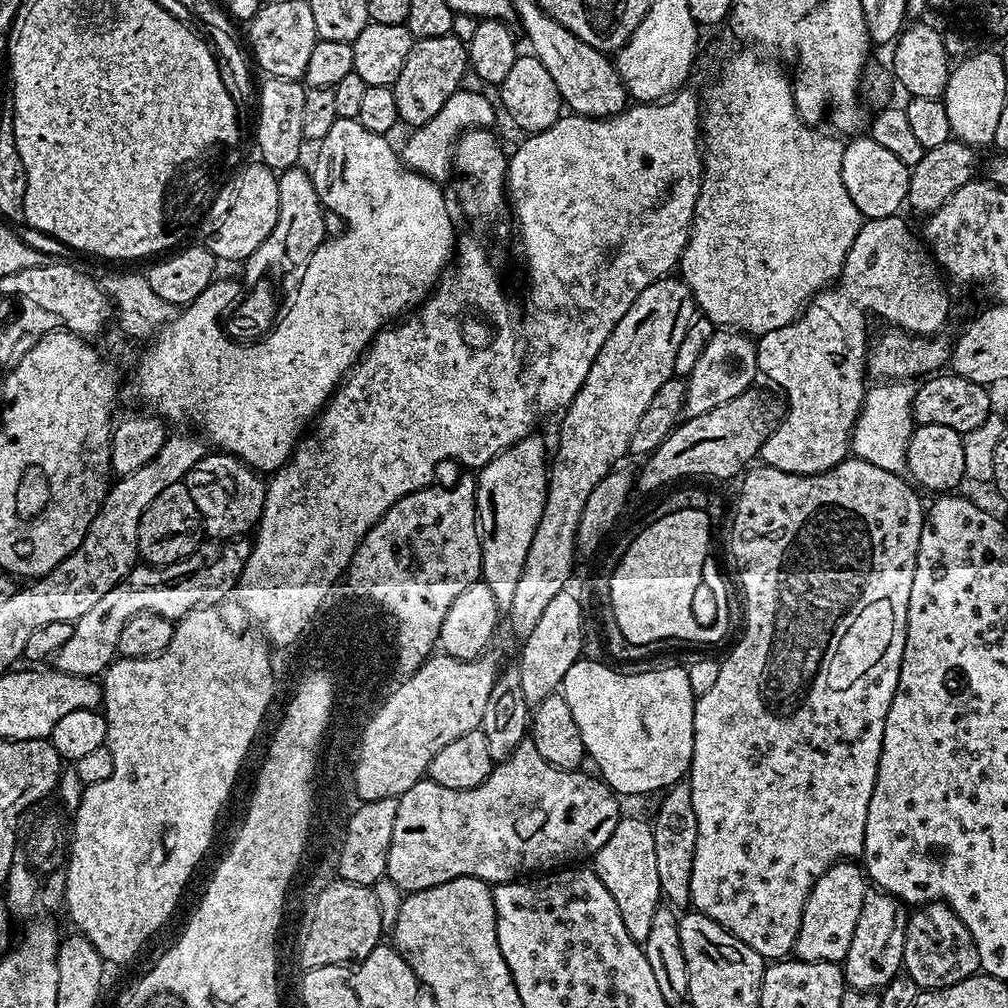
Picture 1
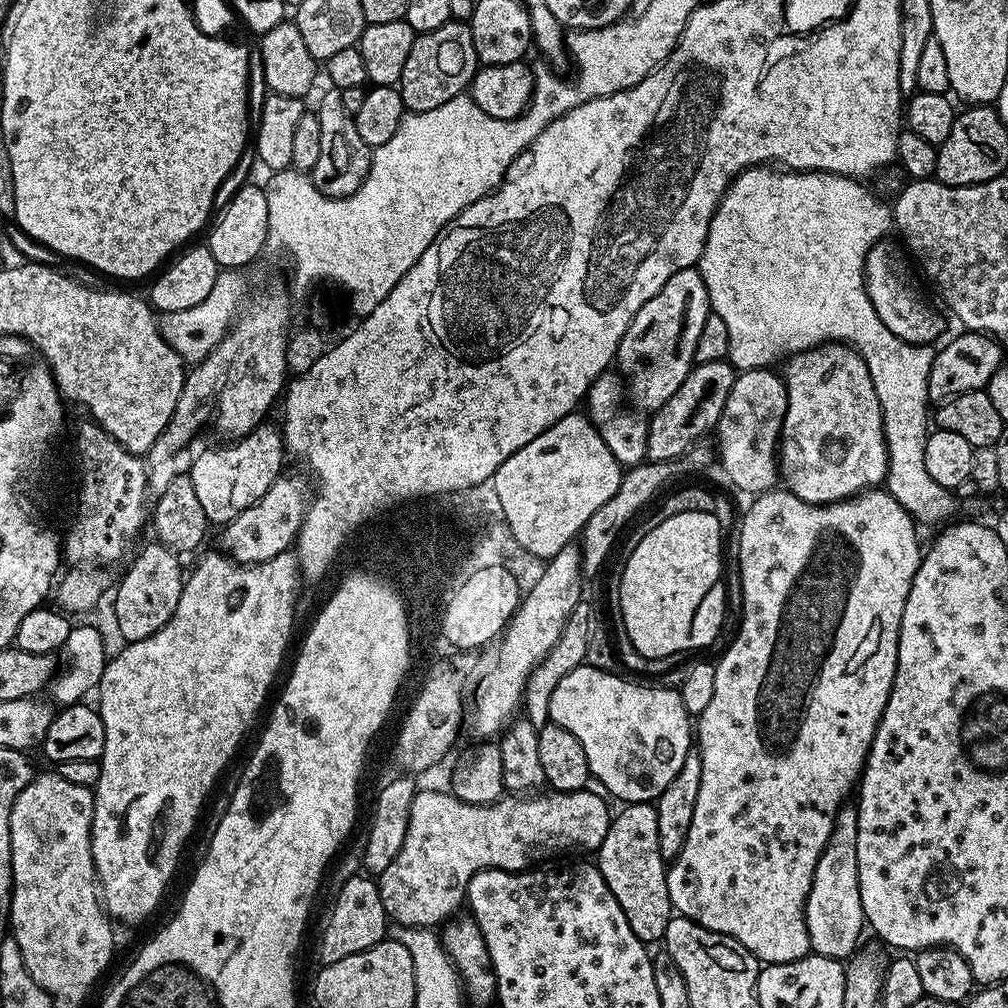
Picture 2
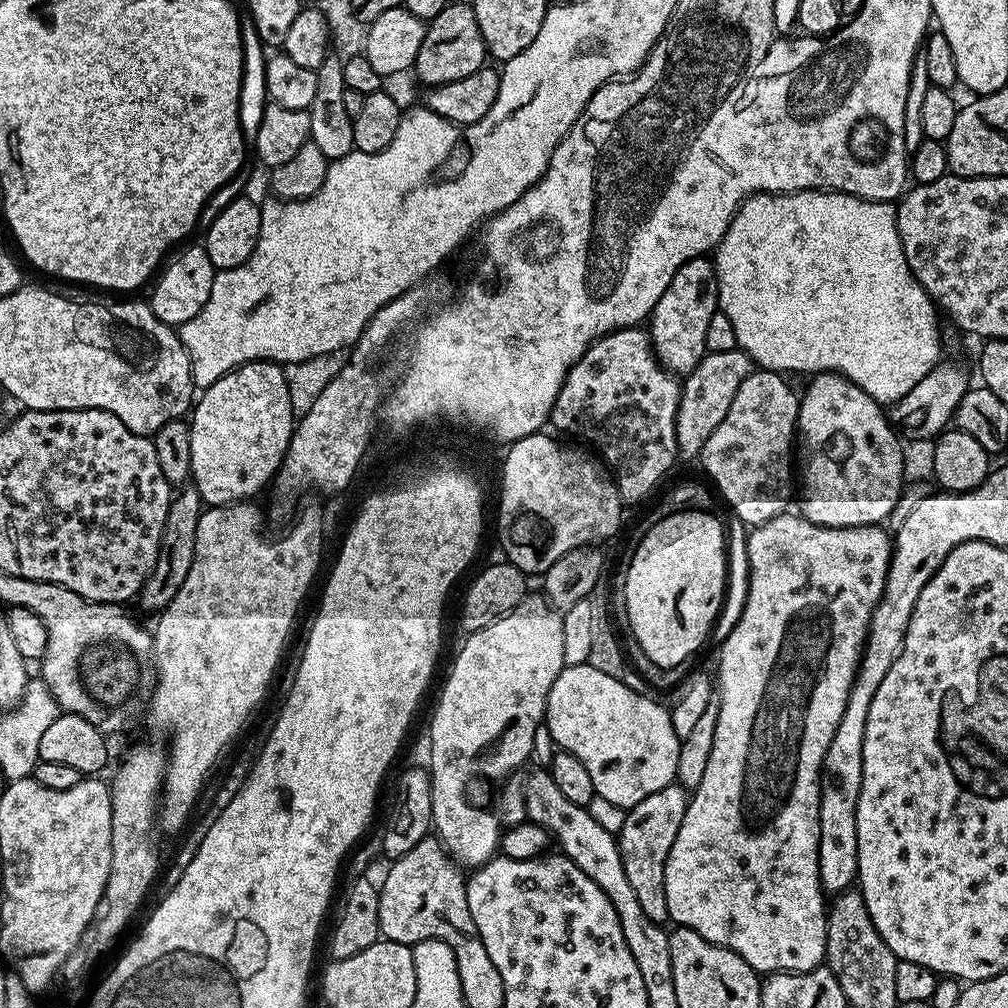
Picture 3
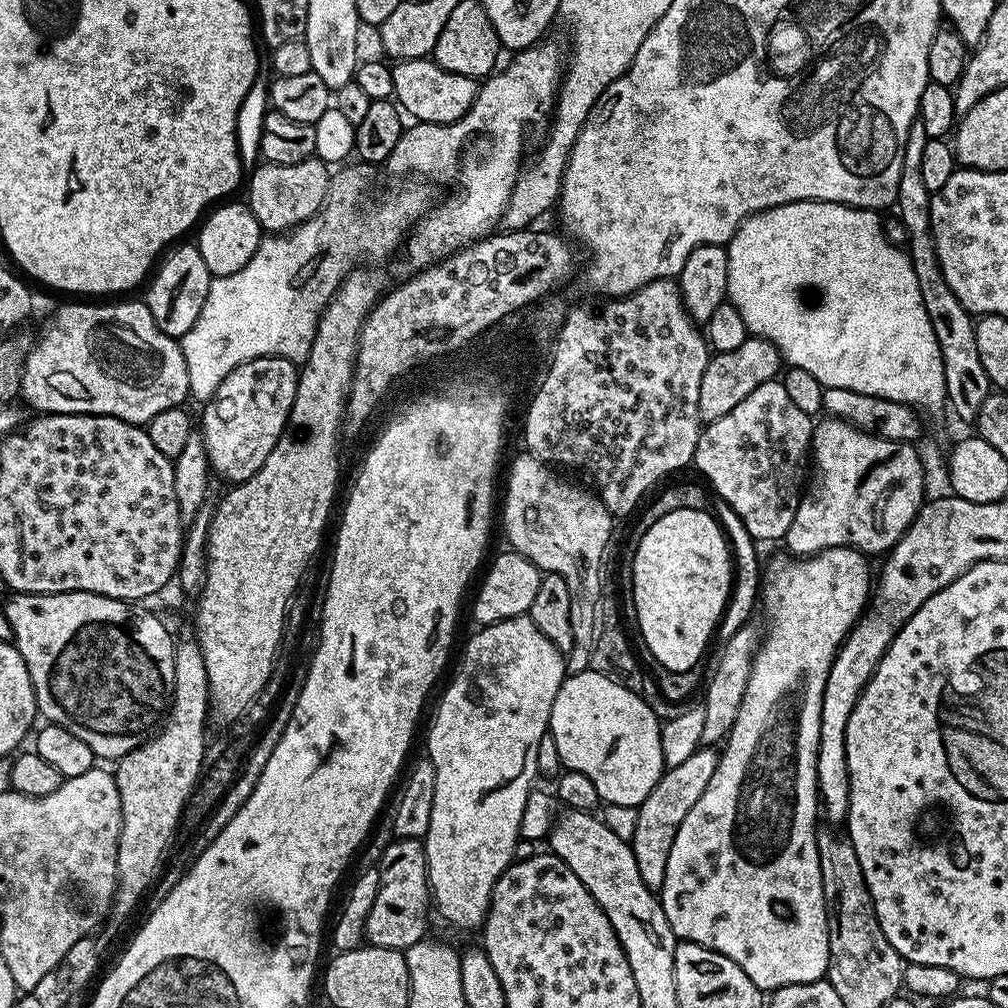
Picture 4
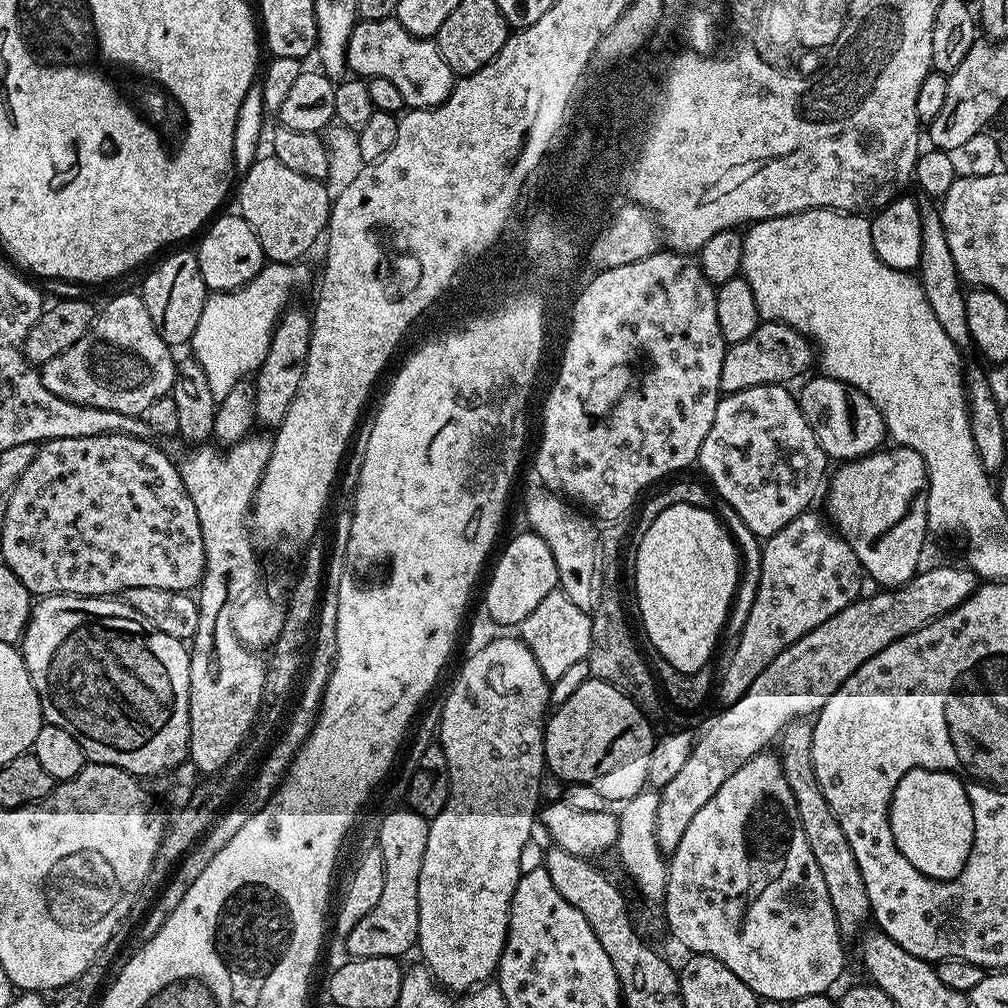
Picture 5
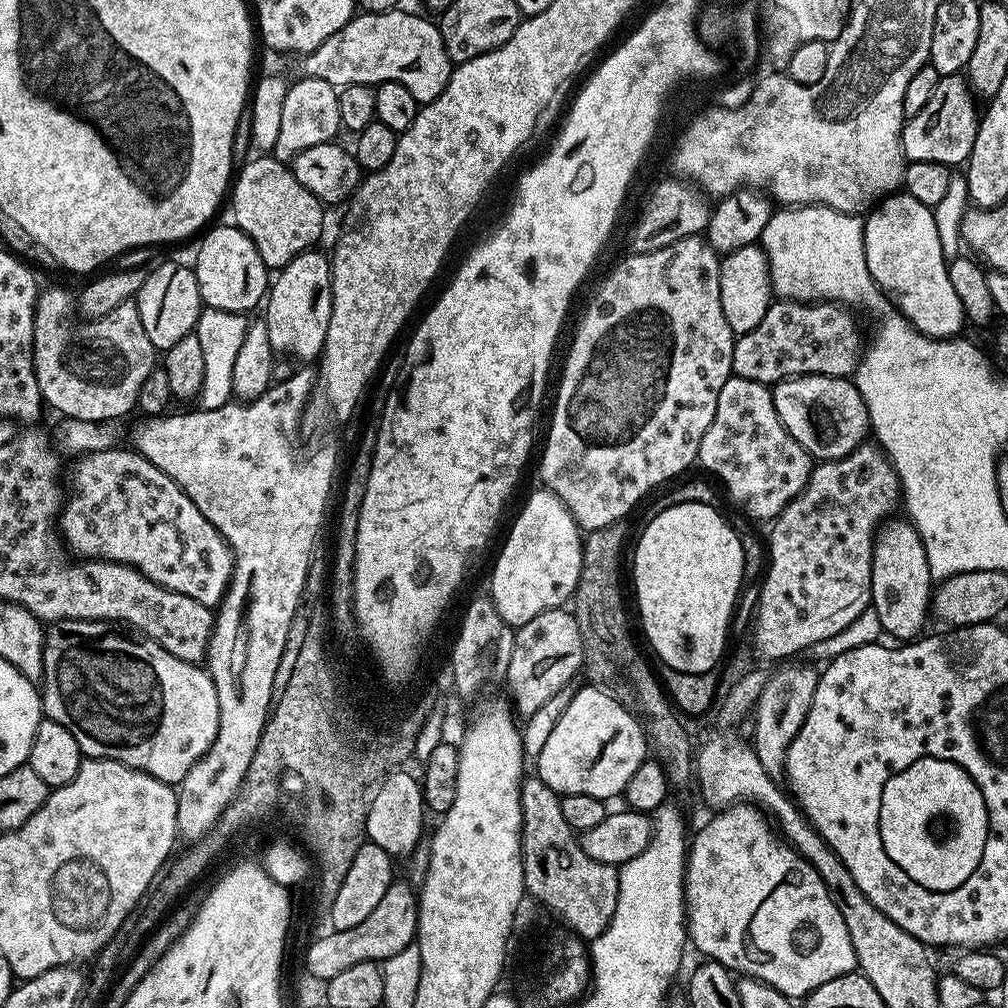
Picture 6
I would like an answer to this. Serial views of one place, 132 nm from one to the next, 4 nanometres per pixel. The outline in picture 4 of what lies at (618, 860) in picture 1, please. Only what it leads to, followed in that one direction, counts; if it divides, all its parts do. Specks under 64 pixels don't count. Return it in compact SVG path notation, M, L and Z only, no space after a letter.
M702 746L686 762L667 769L660 781L650 790L648 797L636 809L638 826L634 826L634 834L630 841L634 862L638 862L638 874L642 874L642 882L652 892L659 893L662 882L666 878L666 858L670 858L670 846L674 846L674 834L678 834L678 826L682 826L682 818L690 814L694 802L702 798L702 790L710 786L710 778L714 778L714 770L720 757L717 749Z

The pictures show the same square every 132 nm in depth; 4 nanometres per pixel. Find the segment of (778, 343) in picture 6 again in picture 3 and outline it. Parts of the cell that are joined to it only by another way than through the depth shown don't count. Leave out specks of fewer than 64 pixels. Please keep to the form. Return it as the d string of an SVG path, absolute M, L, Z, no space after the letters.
M735 348L722 354L708 352L698 362L696 369L683 377L676 419L676 451L681 457L699 457L700 451L706 446L706 438L710 438L718 422L726 418L726 410L730 410L730 402L734 402L738 386L746 382L753 370L752 359L739 348Z

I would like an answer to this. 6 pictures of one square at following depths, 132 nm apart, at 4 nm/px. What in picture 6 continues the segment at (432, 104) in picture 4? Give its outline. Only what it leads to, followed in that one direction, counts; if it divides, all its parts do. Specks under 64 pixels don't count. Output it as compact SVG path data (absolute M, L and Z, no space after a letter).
M397 10L391 12L366 12L361 11L353 15L352 20L338 34L330 34L322 46L318 46L314 51L307 53L303 57L303 75L322 78L326 82L343 86L346 84L371 84L373 86L382 82L402 82L410 94L422 106L428 104L446 86L446 82L452 77L454 67L446 54L446 46L442 42L442 34L435 23L427 20L427 15L416 15L414 13L402 13Z

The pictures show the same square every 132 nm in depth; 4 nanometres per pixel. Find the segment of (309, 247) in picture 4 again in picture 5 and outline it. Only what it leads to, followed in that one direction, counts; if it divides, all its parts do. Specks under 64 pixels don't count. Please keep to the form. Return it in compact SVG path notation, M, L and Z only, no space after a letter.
M268 262L255 278L243 284L242 287L232 292L212 292L209 295L208 300L202 306L202 318L198 318L198 326L192 335L190 352L202 366L202 370L206 372L206 382L210 382L210 394L214 394L218 402L226 398L226 394L233 390L239 380L255 373L262 361L267 358L272 345L272 334L276 331L276 325L280 323L280 317L289 307L288 299L295 294L296 288L302 287L308 280L306 265L307 263L304 262L295 264Z

